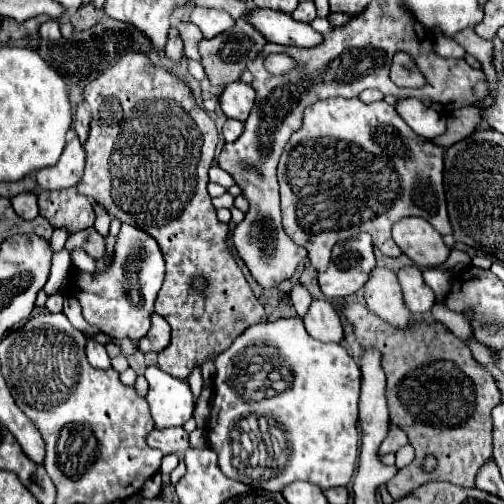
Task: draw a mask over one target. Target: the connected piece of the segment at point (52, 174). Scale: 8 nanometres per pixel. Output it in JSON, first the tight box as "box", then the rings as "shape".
{"box":[37,139,85,191],"shape":[[[71,139],[57,161],[51,169],[41,169],[37,171],[37,187],[43,191],[57,191],[57,189],[67,189],[75,187],[79,179],[83,177],[83,167],[85,167],[85,149],[79,143],[79,139]]]}

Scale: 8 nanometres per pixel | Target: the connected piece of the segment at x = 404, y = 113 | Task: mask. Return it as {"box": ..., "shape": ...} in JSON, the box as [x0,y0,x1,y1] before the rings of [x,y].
{"box":[395,97,445,139],"shape":[[[405,97],[405,99],[397,99],[395,103],[395,111],[397,115],[419,135],[435,139],[439,135],[445,133],[445,115],[437,113],[435,109],[423,105],[419,99],[415,97]]]}

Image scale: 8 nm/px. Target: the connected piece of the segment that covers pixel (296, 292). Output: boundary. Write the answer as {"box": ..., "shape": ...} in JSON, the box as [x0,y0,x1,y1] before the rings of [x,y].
{"box":[289,283,311,317],"shape":[[[295,283],[295,285],[291,287],[291,291],[289,291],[289,297],[291,297],[293,307],[295,307],[295,311],[299,313],[299,317],[303,317],[303,313],[307,311],[307,305],[311,303],[311,295],[309,295],[307,287],[305,287],[303,283]]]}

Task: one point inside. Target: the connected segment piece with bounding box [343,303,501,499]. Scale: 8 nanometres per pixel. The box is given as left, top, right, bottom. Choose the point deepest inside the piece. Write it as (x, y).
(437, 393)

